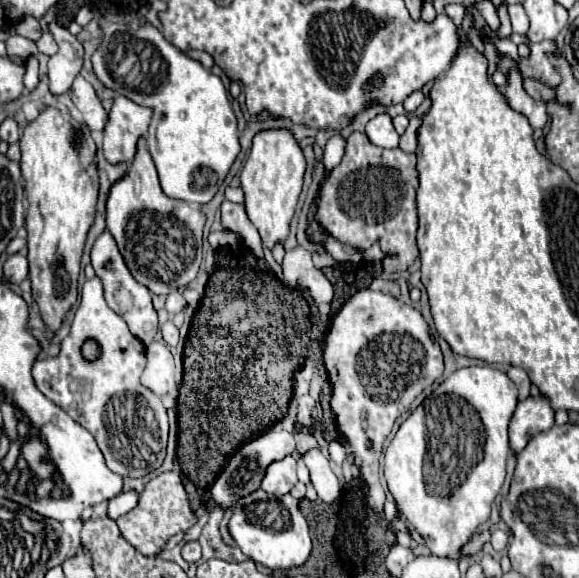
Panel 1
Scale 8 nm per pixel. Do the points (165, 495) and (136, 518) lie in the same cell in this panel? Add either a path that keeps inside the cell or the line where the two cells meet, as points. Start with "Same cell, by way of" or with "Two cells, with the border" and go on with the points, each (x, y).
Same cell, by way of (156, 532)

